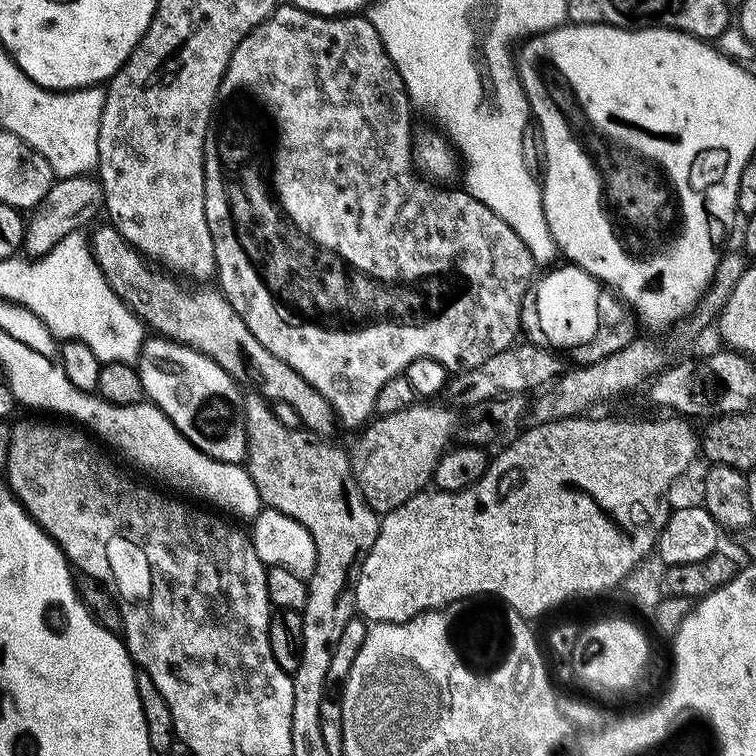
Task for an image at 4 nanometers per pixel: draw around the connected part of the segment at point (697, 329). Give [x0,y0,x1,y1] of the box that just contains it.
[530,254,739,425]

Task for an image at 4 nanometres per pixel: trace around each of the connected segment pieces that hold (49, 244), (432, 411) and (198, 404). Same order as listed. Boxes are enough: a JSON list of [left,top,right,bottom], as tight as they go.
[[22,175,104,258],[350,402,458,514],[136,336,248,464]]

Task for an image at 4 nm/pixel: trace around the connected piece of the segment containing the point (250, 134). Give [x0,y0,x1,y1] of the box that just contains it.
[204,2,538,430]

